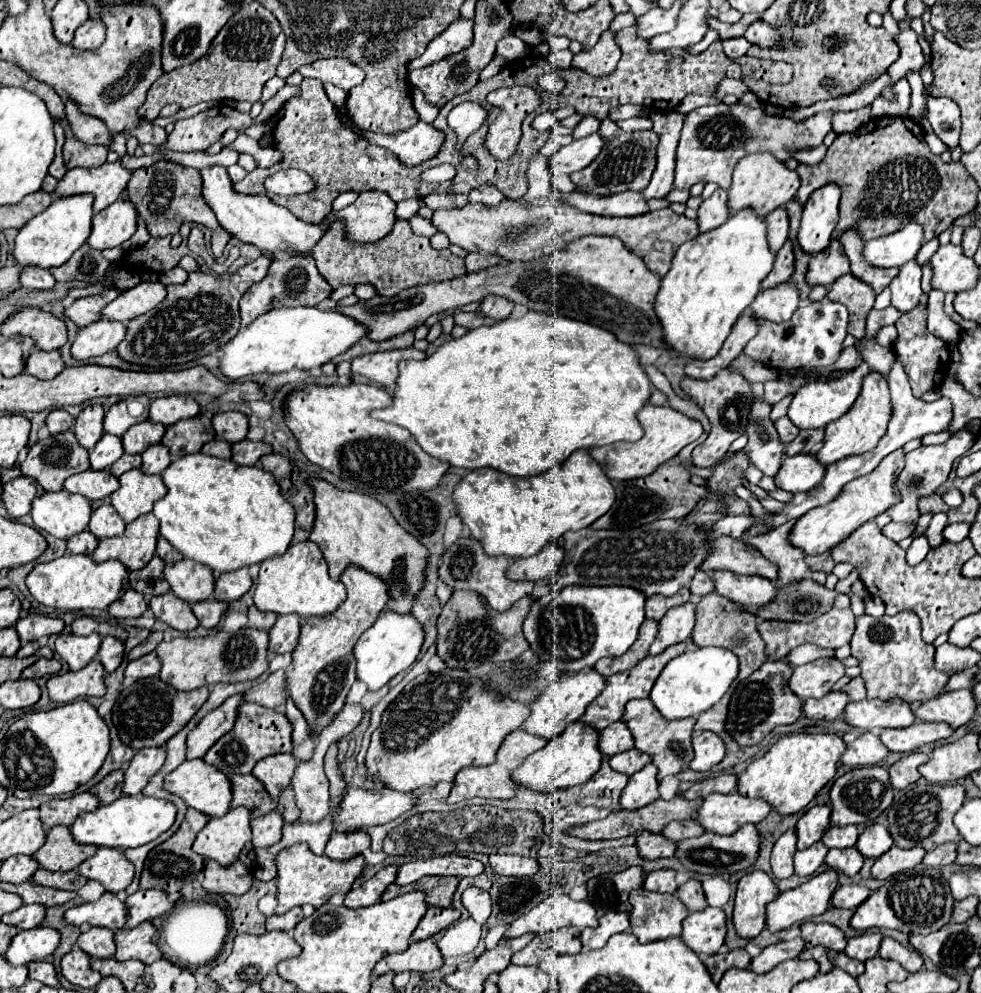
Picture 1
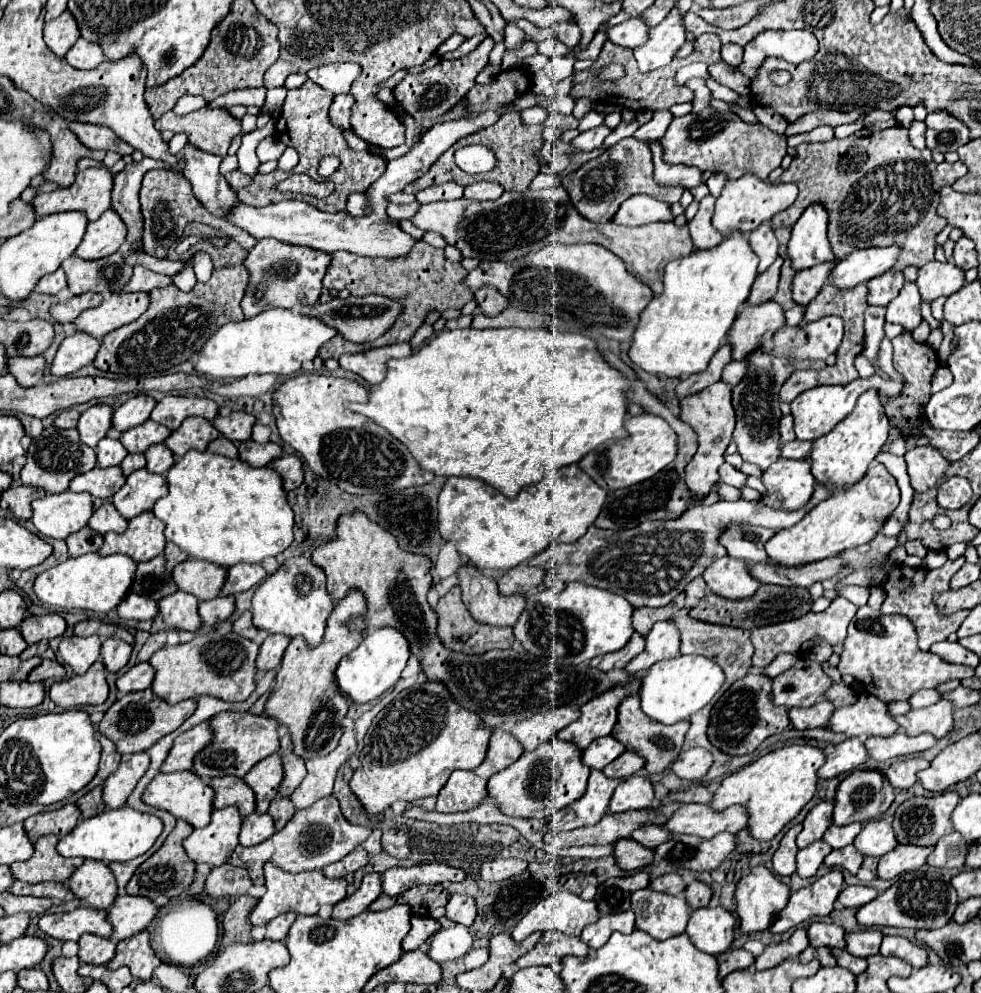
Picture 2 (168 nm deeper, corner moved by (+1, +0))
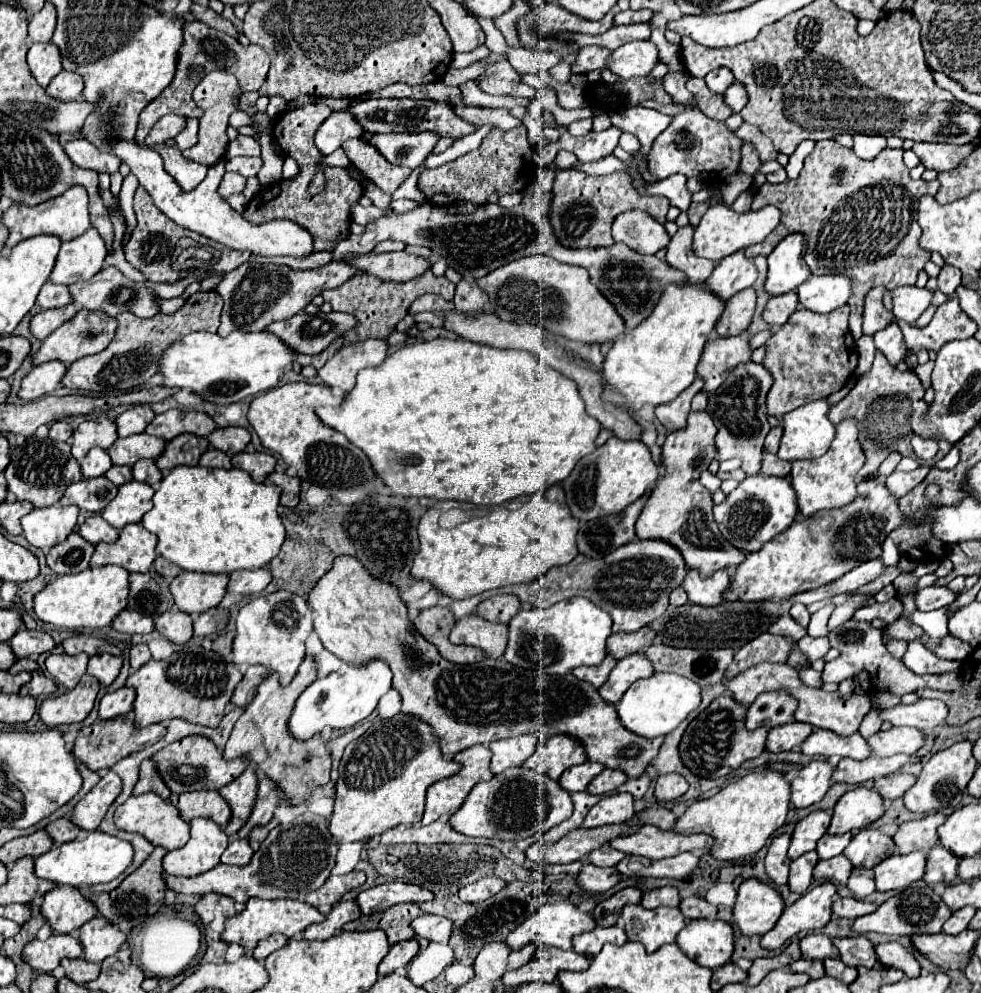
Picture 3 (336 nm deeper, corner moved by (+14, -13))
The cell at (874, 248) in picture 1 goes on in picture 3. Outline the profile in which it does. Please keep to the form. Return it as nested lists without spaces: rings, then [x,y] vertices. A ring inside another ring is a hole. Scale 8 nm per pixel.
[[[846,274],[810,276],[808,282],[798,286],[798,300],[804,308],[826,314],[844,306],[852,292],[852,278]]]

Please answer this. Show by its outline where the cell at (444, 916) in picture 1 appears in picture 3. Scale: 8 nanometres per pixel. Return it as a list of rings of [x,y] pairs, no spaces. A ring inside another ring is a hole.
[[[416,940],[396,942],[396,944],[390,948],[388,956],[380,962],[380,968],[378,968],[380,976],[390,974],[390,972],[394,972],[394,970],[398,970],[398,968],[404,968],[404,966],[416,956],[416,952],[418,952],[418,942],[416,942]]]

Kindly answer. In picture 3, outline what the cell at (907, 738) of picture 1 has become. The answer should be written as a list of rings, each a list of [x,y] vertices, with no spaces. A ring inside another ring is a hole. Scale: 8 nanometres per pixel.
[[[872,754],[866,760],[854,760],[854,758],[842,758],[834,772],[834,782],[846,782],[846,784],[862,784],[866,780],[876,780],[880,776],[888,776],[898,772],[906,762],[910,762],[908,754],[894,754],[888,758],[880,758]]]

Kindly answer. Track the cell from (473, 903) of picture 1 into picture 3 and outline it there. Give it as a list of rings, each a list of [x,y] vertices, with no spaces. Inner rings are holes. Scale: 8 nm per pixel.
[[[422,914],[414,922],[414,930],[418,936],[432,940],[432,942],[446,942],[450,940],[452,934],[452,922],[450,918],[436,916],[436,914]]]

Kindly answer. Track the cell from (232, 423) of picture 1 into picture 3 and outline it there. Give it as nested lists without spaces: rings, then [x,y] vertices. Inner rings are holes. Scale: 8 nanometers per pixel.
[[[228,426],[228,428],[216,428],[208,434],[208,442],[212,448],[226,452],[228,456],[234,456],[246,448],[250,442],[250,432],[240,426]]]

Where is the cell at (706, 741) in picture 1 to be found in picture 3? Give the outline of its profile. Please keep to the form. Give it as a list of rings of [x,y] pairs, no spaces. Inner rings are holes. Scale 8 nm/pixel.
[[[670,772],[670,774],[658,776],[654,796],[656,796],[656,800],[674,800],[674,798],[682,796],[686,790],[688,790],[686,778],[678,772]]]

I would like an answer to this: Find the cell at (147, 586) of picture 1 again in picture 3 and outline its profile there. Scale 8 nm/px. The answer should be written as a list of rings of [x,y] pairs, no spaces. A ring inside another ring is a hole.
[[[152,572],[146,574],[130,574],[130,594],[128,594],[128,608],[140,612],[140,614],[148,614],[148,616],[158,616],[166,610],[170,610],[174,606],[174,598],[168,590],[168,582],[162,582],[160,576],[156,580],[156,576]]]

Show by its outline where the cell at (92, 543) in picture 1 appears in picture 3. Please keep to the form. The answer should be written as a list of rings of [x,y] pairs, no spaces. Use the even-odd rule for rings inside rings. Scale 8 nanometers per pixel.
[[[72,532],[64,542],[50,548],[46,560],[56,574],[72,574],[88,568],[92,552],[94,546],[86,542],[78,532]]]

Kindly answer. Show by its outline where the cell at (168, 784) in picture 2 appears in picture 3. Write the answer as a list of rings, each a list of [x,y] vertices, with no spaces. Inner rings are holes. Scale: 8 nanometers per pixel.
[[[146,792],[146,794],[140,794],[140,796],[130,796],[114,812],[114,822],[120,830],[138,832],[138,834],[146,836],[154,846],[164,846],[166,850],[182,848],[190,838],[190,824],[180,816],[180,810],[170,800],[164,800],[154,792]]]

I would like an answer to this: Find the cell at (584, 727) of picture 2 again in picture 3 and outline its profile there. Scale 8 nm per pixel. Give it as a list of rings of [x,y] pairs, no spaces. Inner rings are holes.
[[[556,734],[540,742],[538,750],[528,758],[524,766],[558,780],[566,768],[582,762],[586,762],[584,744],[570,734]]]

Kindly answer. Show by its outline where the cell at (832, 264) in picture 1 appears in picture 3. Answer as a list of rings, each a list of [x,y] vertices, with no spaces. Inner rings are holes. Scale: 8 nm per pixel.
[[[790,292],[790,294],[780,294],[780,296],[772,296],[764,308],[764,320],[772,326],[782,326],[792,312],[798,308],[798,294]]]

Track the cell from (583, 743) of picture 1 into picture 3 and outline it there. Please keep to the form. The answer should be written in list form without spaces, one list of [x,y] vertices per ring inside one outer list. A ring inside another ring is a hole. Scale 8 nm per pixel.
[[[516,766],[496,774],[488,782],[480,782],[472,788],[462,808],[452,814],[450,824],[454,830],[476,836],[476,838],[498,838],[498,840],[520,840],[534,834],[542,834],[552,826],[570,818],[574,810],[570,794],[552,778]]]

